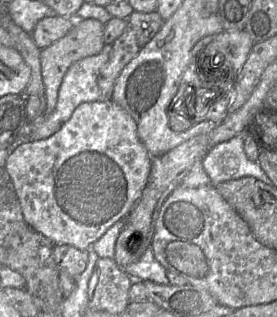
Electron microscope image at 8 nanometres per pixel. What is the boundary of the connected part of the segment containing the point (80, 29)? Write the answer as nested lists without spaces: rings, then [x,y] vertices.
[[[91,18],[75,20],[73,29],[67,35],[41,50],[41,72],[46,98],[46,107],[44,114],[49,114],[54,111],[57,104],[58,93],[62,80],[69,67],[73,63],[83,58],[97,55],[103,50],[105,45],[103,40],[104,28],[105,25],[97,19]]]

